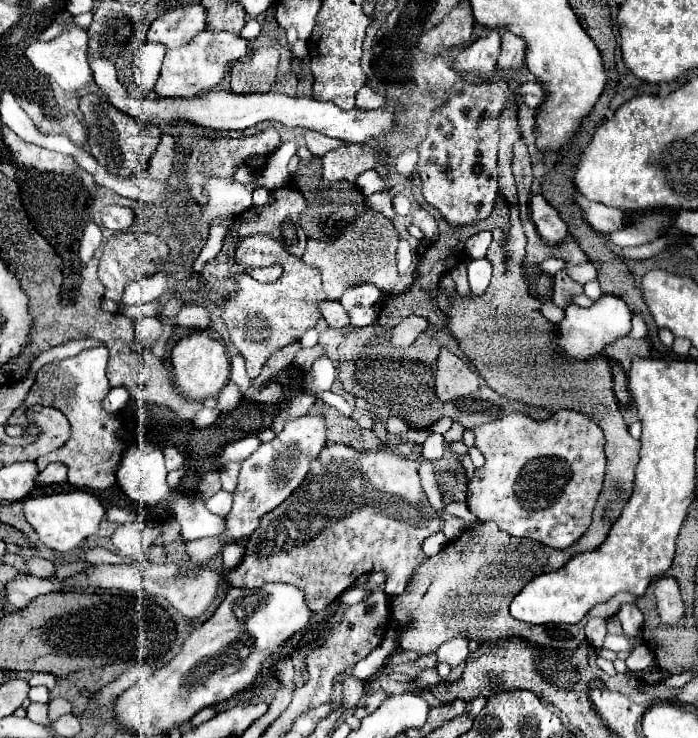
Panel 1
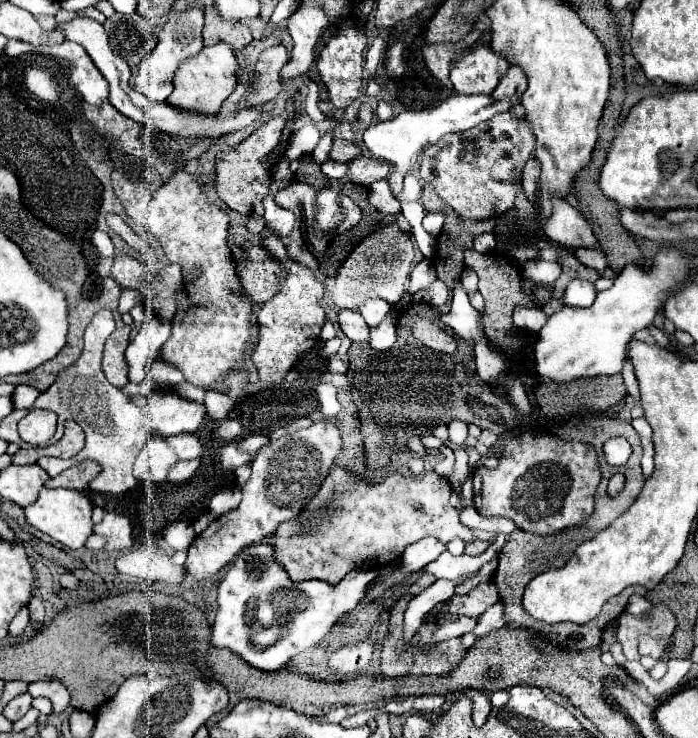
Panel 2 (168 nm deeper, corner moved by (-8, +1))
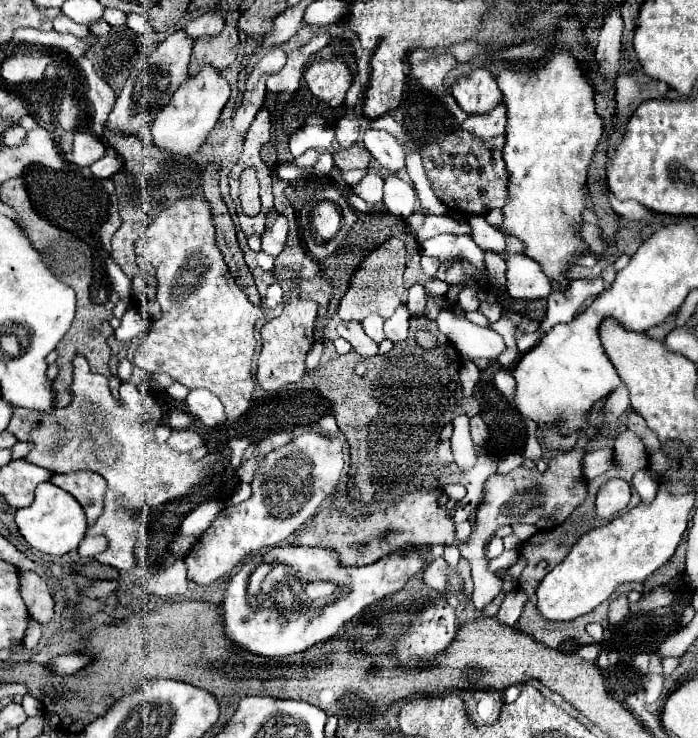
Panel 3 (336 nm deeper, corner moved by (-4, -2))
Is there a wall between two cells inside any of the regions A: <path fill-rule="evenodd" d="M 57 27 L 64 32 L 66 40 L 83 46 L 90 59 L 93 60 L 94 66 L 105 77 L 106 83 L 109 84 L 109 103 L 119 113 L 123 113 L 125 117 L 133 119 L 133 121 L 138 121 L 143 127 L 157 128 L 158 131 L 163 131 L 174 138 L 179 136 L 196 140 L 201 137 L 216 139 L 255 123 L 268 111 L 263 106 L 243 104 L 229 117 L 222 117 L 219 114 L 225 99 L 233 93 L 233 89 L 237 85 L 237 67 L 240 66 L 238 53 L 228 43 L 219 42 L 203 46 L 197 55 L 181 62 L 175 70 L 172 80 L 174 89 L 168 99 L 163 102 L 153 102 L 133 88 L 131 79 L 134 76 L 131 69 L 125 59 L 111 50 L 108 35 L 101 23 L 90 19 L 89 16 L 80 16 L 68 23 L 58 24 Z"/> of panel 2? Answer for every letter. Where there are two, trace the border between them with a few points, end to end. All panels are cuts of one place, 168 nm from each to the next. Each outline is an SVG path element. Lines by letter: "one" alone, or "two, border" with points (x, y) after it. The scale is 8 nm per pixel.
A: two, border (166, 101), (182, 109), (192, 109), (195, 112), (210, 116), (218, 114)

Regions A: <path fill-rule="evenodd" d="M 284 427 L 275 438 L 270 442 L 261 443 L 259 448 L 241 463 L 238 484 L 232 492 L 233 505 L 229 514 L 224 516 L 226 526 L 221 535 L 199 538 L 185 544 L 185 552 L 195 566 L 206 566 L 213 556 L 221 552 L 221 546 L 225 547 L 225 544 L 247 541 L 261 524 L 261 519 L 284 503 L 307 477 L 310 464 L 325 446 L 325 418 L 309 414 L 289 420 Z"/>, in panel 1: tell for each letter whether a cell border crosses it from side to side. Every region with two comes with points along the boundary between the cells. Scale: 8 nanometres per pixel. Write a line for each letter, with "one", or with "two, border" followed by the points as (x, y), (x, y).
A: one

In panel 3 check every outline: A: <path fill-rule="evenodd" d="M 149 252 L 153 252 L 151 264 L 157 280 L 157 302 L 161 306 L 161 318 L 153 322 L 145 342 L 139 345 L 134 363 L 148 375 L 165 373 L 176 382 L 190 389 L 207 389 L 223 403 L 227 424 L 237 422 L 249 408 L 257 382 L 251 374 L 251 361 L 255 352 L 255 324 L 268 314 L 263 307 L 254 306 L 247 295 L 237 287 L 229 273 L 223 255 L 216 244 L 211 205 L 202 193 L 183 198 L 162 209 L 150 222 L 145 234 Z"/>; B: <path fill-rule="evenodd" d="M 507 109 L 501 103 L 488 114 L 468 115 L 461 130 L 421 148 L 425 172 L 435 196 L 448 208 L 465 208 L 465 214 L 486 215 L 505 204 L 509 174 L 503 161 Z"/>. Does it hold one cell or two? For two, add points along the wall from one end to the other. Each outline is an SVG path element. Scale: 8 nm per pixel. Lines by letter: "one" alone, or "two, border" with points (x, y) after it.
A: one
B: two, border (462, 130), (467, 130), (479, 141), (490, 139), (499, 134), (503, 135)

